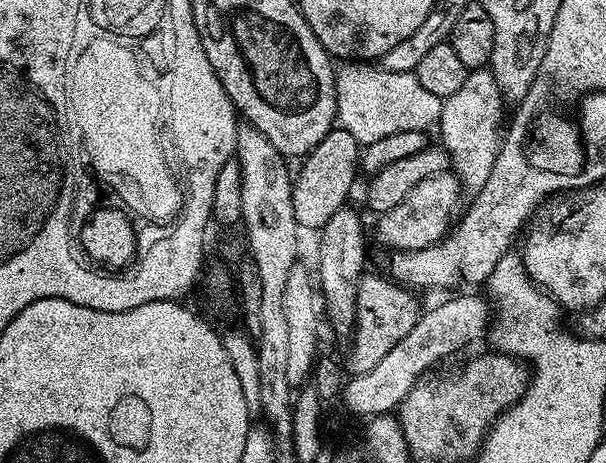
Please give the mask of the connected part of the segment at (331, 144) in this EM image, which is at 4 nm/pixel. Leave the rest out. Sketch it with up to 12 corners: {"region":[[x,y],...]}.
{"region":[[333,130],[291,181],[294,218],[318,230],[349,203],[361,145]]}

